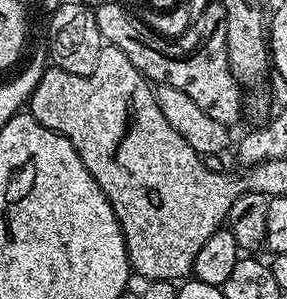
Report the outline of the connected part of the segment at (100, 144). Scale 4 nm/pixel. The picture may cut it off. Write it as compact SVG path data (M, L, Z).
M105 46L102 47L99 54L99 66L95 66L95 70L86 76L67 74L67 70L56 66L46 67L45 73L39 78L38 85L35 86L33 93L28 98L27 111L30 116L34 116L43 126L63 134L63 138L67 138L71 142L71 146L75 146L79 158L83 158L83 166L87 166L87 170L93 175L95 182L103 190L107 202L111 202L111 210L115 210L115 218L123 230L130 269L136 275L138 272L143 278L142 281L145 282L151 280L184 281L192 273L196 255L199 254L199 250L202 250L203 244L216 231L221 230L226 221L228 221L231 206L239 194L239 187L237 188L236 182L228 180L223 173L216 172L213 168L208 168L205 165L208 163L203 159L201 153L195 151L191 146L187 146L186 140L180 134L175 134L175 130L171 130L171 122L167 122L167 118L163 118L163 110L159 110L159 102L157 101L154 85L150 84L143 74L139 74L139 70L135 70L135 66L131 66L131 58L127 58L127 54L123 54L123 50L115 50Z

